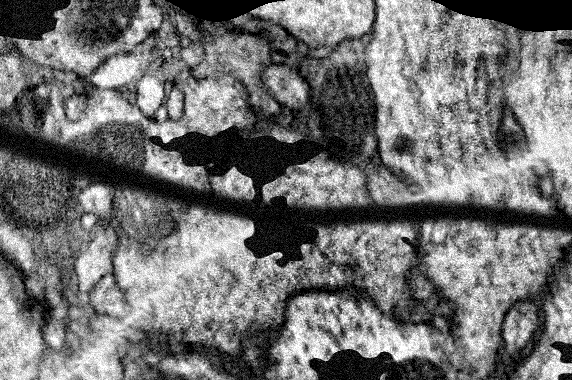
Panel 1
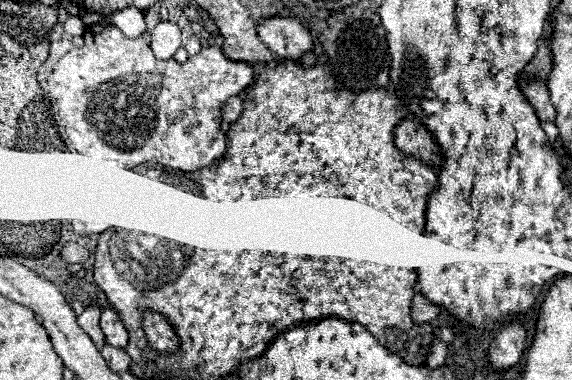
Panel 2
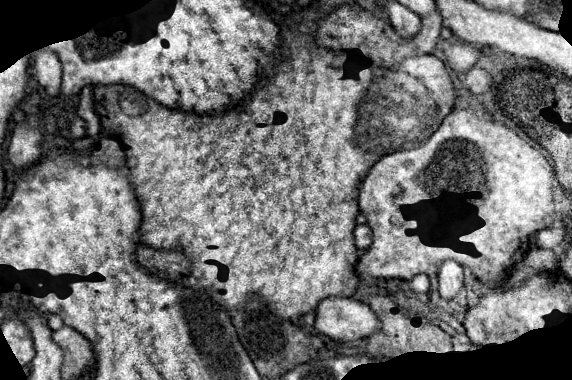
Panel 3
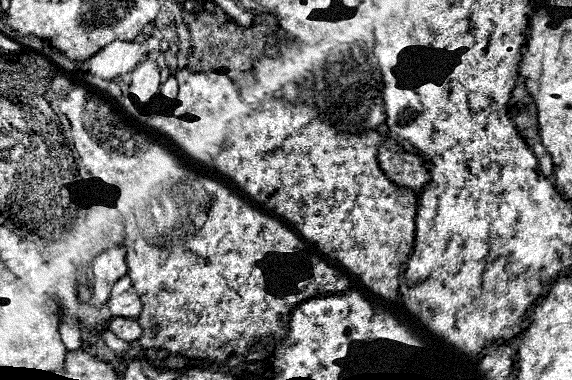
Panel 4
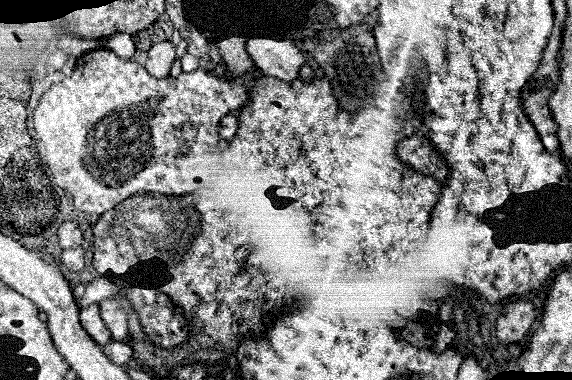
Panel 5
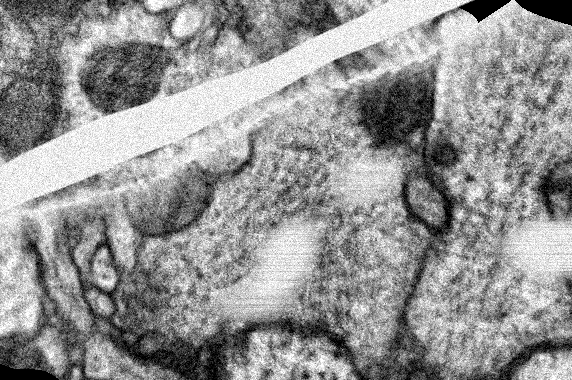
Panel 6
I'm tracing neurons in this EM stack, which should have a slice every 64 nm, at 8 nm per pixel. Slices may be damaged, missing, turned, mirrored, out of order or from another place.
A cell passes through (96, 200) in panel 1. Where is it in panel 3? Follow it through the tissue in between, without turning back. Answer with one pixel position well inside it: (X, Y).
(478, 80)

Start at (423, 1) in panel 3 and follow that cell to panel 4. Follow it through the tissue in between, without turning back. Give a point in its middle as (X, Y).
(110, 267)

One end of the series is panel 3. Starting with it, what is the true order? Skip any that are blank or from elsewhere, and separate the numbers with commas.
3, 5, 2, 6, 4, 1

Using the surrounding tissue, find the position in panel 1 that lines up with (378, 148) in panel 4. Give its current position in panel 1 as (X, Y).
(370, 175)

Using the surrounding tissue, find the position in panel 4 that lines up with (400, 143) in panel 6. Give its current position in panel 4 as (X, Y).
(362, 123)

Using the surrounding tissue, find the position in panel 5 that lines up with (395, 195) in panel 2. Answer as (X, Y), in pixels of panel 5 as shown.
(393, 210)

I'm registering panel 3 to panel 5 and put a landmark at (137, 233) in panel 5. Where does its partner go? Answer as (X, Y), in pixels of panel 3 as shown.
(410, 105)

